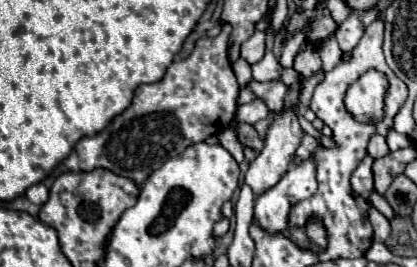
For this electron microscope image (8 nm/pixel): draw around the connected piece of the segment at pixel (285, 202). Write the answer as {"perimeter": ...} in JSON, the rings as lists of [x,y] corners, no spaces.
{"perimeter":[[[307,159],[297,167],[289,167],[289,171],[281,177],[281,181],[275,187],[271,187],[255,199],[253,217],[263,231],[271,235],[293,237],[289,209],[293,207],[293,203],[311,197],[315,191],[315,163]]]}

